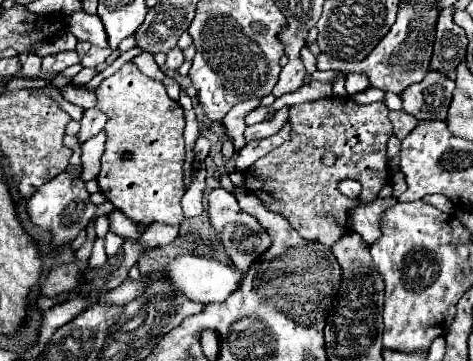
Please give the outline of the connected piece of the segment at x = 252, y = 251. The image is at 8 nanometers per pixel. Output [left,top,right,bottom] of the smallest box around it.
[208,188,268,274]

